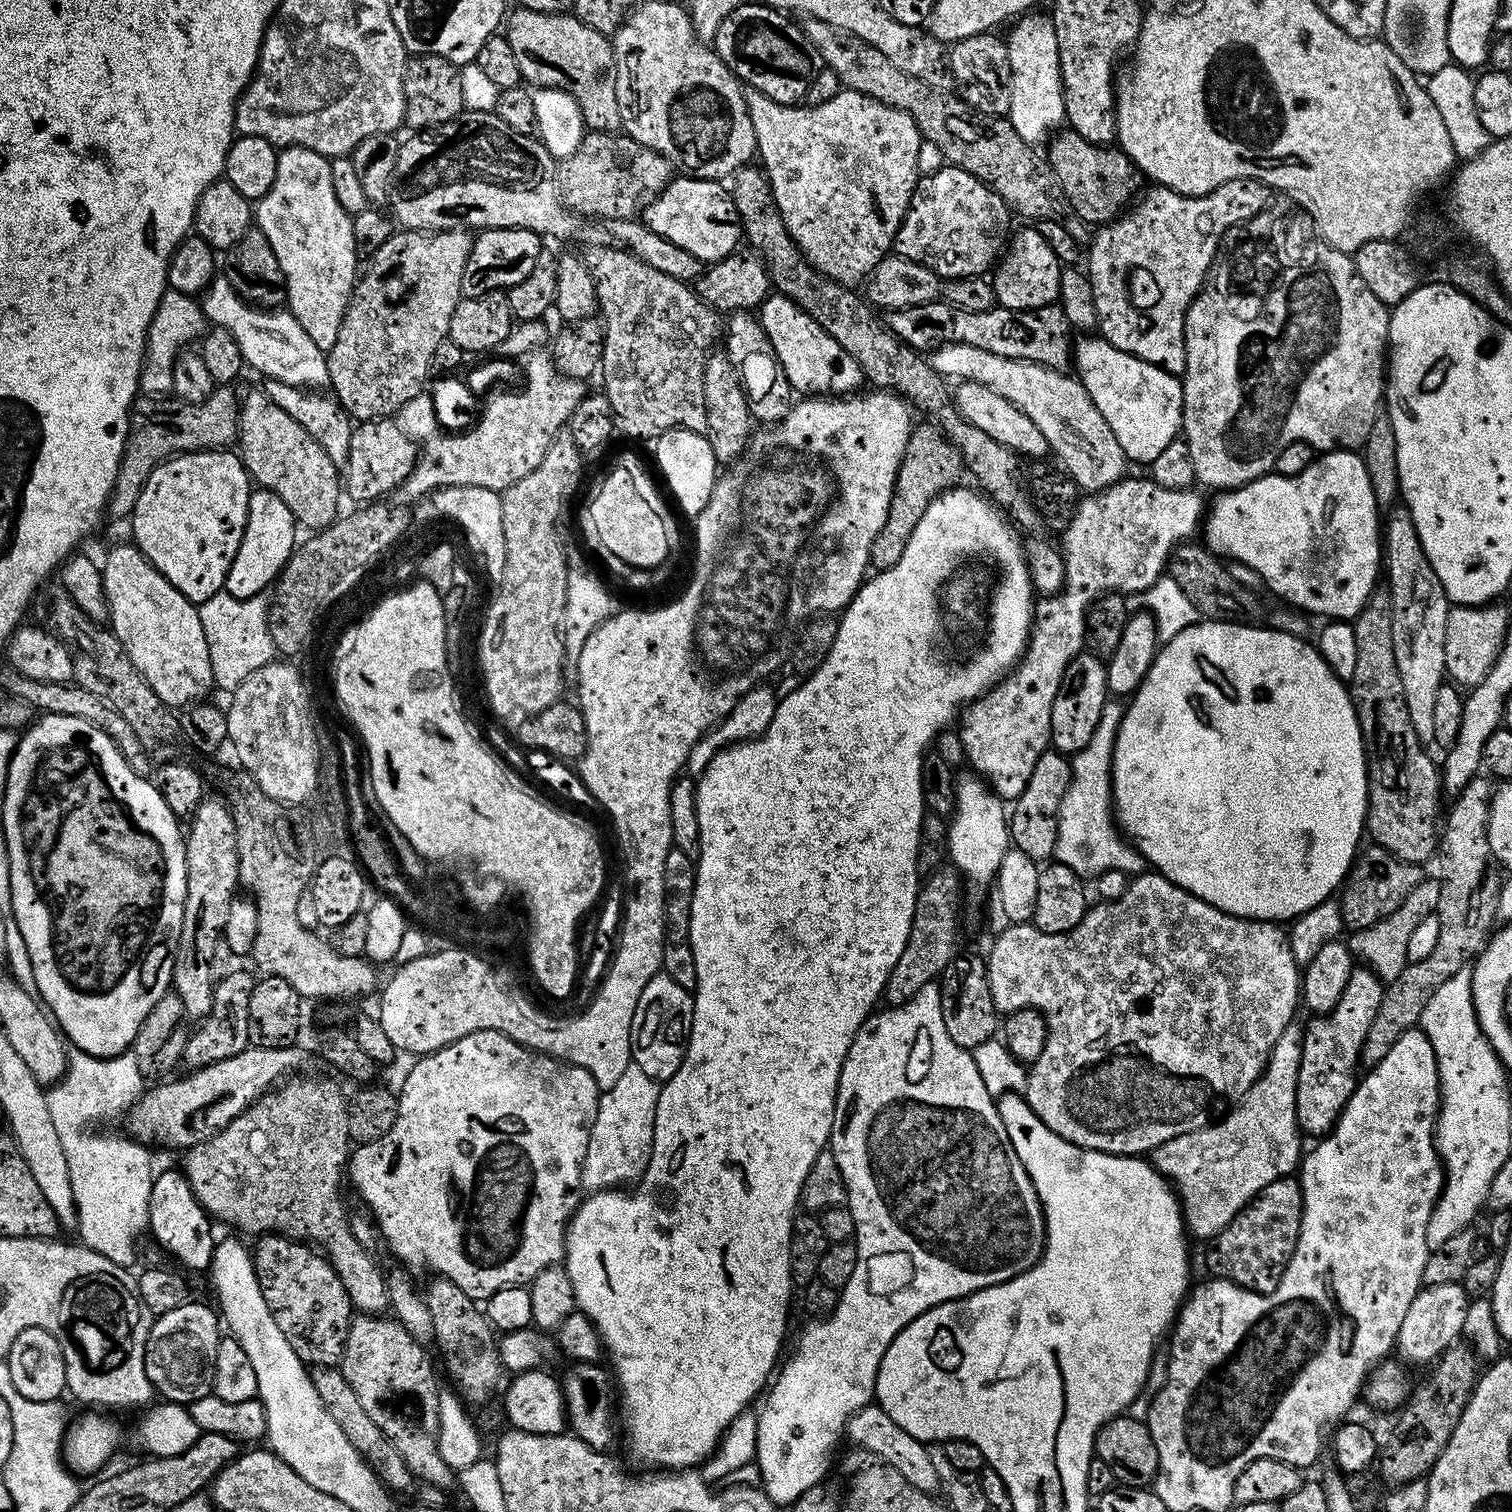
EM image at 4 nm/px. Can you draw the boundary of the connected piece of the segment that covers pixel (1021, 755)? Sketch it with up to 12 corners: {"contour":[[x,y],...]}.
{"contour":[[1122,478],[1063,529],[1064,586],[1014,670],[959,713],[1005,802],[1049,751],[1050,710],[1105,594],[1143,594],[1201,531],[1191,487]]}

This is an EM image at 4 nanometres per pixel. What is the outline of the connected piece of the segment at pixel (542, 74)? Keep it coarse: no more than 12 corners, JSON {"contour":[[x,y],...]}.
{"contour":[[513,7],[521,81],[560,88],[593,132],[619,133],[609,37]]}

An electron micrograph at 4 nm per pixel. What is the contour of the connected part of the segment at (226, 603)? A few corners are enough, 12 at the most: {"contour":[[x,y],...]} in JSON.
{"contour":[[269,595],[199,605],[213,683],[235,691],[275,659]]}

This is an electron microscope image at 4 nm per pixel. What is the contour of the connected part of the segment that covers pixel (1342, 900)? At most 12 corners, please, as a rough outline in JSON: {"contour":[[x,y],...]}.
{"contour":[[1368,846],[1338,892],[1344,928],[1374,926],[1425,869]]}

